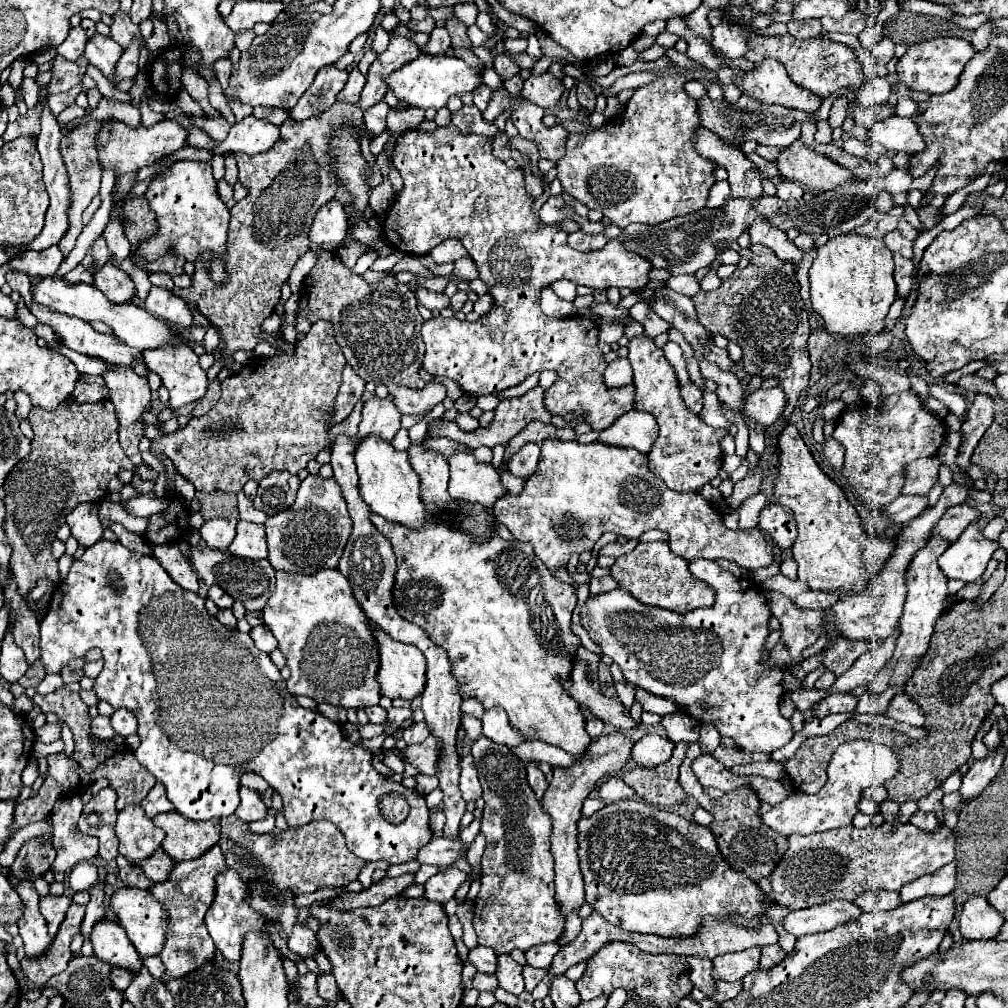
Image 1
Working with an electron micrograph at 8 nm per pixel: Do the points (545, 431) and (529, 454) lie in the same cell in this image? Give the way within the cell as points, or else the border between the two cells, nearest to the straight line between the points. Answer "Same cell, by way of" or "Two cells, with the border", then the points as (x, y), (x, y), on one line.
Two cells, with the border (505, 464), (509, 456), (519, 451), (525, 444), (534, 442), (540, 445)

